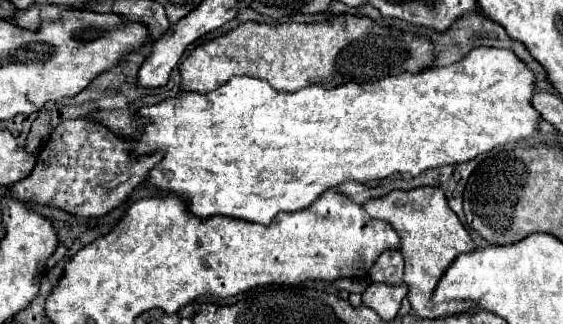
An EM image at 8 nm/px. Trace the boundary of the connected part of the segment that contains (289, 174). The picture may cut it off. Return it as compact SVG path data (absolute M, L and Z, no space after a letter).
M475 47L467 57L463 57L461 61L447 65L447 67L427 67L415 75L403 73L397 77L383 77L375 83L355 83L349 81L341 87L335 89L323 89L319 85L309 85L297 93L277 93L267 81L261 79L251 79L251 77L231 77L225 85L221 85L219 89L211 91L211 93L181 93L179 97L173 99L163 99L155 105L145 105L141 107L133 121L139 123L141 117L147 119L147 123L141 125L141 135L137 137L127 137L127 145L129 145L129 157L131 159L139 159L147 153L163 153L163 159L155 165L155 171L149 173L147 183L161 189L161 191L169 191L175 193L177 197L183 199L183 203L187 205L187 211L193 217L199 219L207 219L207 217L215 217L215 215L223 215L223 217L235 217L235 219L243 219L243 221L251 221L251 223L261 223L261 225L269 225L271 219L277 213L289 213L289 211L301 211L303 207L309 207L317 197L321 197L327 189L333 189L337 185L341 185L343 181L361 181L361 183L369 183L375 179L383 179L397 173L409 173L411 177L421 175L423 171L435 169L435 167L443 167L443 165L459 165L459 163L467 163L471 159L475 159L481 153L487 153L495 147L501 147L505 143L519 143L525 139L531 139L539 133L539 123L541 117L537 113L537 109L531 105L531 97L535 95L535 85L537 77L535 73L529 69L527 63L523 63L511 49L495 49L495 47Z

